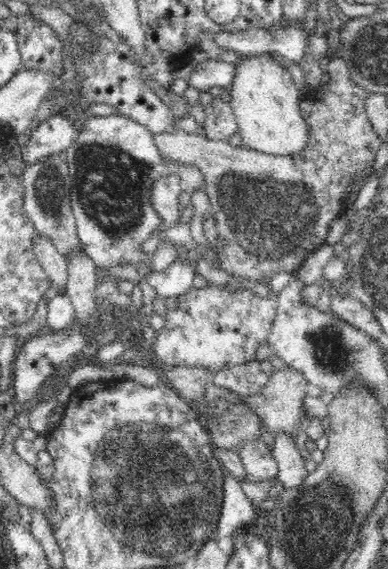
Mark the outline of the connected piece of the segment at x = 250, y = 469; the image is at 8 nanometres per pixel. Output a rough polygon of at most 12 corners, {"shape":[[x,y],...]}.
{"shape":[[262,438],[243,441],[238,454],[247,481],[277,479],[277,461]]}

